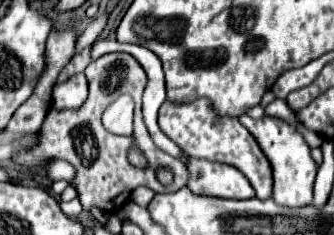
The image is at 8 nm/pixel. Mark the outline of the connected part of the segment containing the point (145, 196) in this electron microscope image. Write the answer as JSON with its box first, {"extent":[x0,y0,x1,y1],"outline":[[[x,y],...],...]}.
{"extent":[130,186,154,206],"outline":[[[142,186],[138,190],[134,190],[134,194],[130,196],[130,200],[136,202],[138,206],[148,206],[152,198],[154,198],[154,192],[150,188],[142,188]]]}

